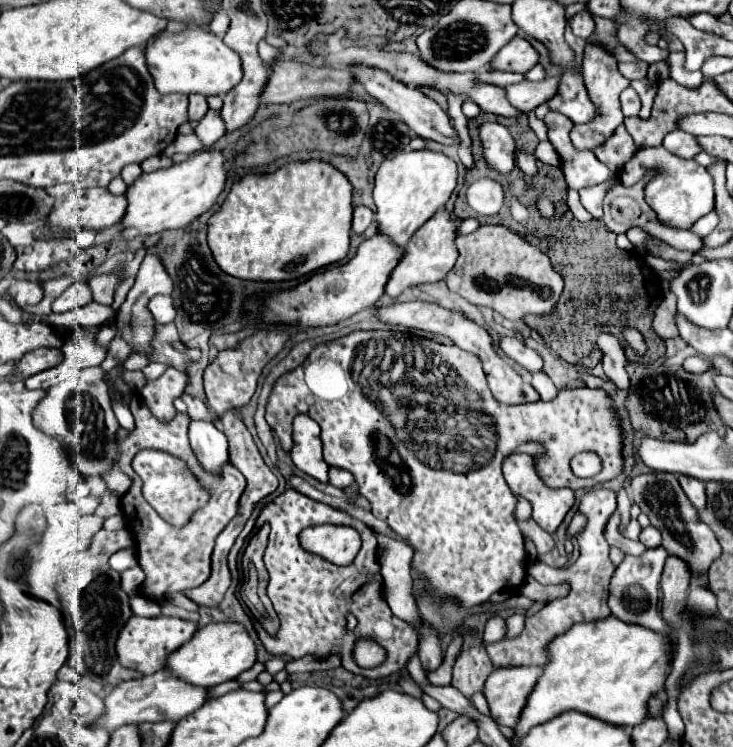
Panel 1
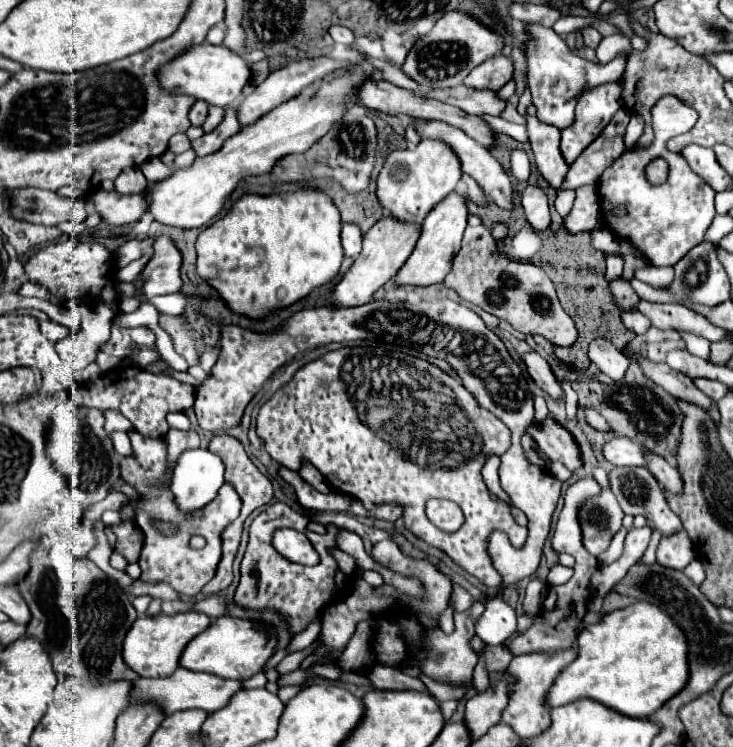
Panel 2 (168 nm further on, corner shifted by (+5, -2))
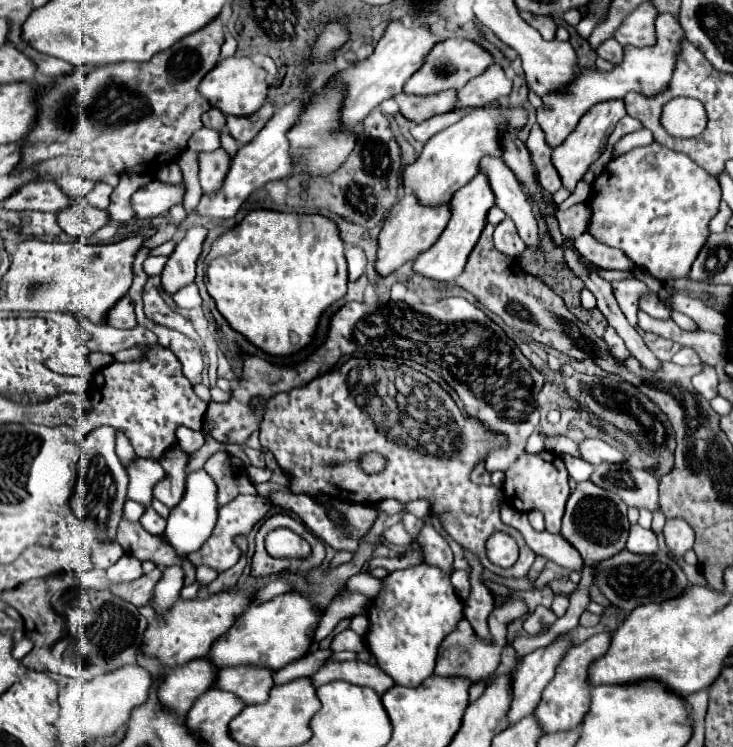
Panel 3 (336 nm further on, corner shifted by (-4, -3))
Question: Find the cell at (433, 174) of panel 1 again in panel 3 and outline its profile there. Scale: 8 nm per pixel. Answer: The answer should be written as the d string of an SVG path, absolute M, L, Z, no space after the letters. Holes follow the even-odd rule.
M496 101L476 107L474 111L466 113L458 123L440 131L424 145L422 157L404 169L404 187L412 189L420 203L426 205L440 205L450 201L450 197L480 171L482 157L502 157L502 135L508 129L524 129L526 121L528 111L524 107L506 107Z

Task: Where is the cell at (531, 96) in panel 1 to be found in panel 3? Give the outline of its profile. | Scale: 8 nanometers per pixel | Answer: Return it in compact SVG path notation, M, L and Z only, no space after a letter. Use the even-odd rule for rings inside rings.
M444 91L444 93L436 93L436 95L424 95L424 97L400 93L394 97L394 101L398 103L400 113L408 121L422 123L434 115L450 111L450 107L456 103L456 91Z

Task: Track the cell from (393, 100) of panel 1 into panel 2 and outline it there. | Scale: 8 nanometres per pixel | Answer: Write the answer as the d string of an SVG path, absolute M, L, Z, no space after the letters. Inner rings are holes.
M411 118L411 124L415 126L415 130L417 130L417 134L419 134L421 138L433 138L433 140L445 142L445 144L457 154L463 172L469 174L469 176L473 176L473 178L477 180L477 184L483 188L483 192L485 192L497 206L501 206L501 208L511 208L511 202L513 202L513 198L511 198L511 180L509 180L509 176L505 174L505 170L501 168L501 164L487 152L485 146L481 146L479 142L475 142L473 138L469 138L469 136L467 136L465 132L461 132L459 128L453 128L453 126L449 126L449 124L445 124L445 122L439 122L439 120Z

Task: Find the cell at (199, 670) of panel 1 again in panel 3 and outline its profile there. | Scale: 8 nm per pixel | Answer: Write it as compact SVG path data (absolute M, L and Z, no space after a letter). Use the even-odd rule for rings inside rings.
M292 591L270 601L252 605L244 611L234 627L212 645L210 661L214 661L220 669L236 667L236 665L264 665L272 669L282 669L288 663L304 657L312 645L314 631L320 623L320 611L306 599L304 595Z

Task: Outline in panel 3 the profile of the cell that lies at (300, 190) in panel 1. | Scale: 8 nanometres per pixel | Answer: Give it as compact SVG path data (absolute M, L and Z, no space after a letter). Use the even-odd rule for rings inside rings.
M256 209L256 211L248 213L242 219L242 223L232 233L224 233L220 239L216 239L212 243L212 251L208 253L208 257L206 257L204 263L206 263L206 289L208 289L208 295L216 303L216 309L222 313L222 317L228 321L228 325L234 331L238 331L240 335L244 335L252 345L256 345L260 351L264 351L270 357L292 357L298 351L302 351L304 347L308 347L314 341L320 315L330 305L334 305L338 299L342 299L346 295L346 285L348 285L344 245L342 245L342 239L338 235L338 227L330 219L326 219L322 215L296 215L296 213L278 213L278 211Z

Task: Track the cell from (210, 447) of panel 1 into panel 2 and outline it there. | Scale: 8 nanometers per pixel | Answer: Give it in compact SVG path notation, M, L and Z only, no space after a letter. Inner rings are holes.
M191 448L179 456L171 490L181 510L191 512L209 504L223 486L225 466L207 448Z

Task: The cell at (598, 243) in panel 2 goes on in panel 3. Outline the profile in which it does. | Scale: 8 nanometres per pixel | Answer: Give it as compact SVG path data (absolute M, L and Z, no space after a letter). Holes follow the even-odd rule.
M580 235L572 241L574 249L592 265L606 271L632 271L634 263L618 249L600 245L598 241L590 241L588 235Z

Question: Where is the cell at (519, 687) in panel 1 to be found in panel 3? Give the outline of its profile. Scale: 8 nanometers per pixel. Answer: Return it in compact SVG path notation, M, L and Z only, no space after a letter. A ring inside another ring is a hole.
M610 631L598 633L598 635L590 637L590 639L586 639L584 643L572 647L564 655L562 663L556 669L556 677L544 689L542 701L534 711L534 715L538 717L544 731L570 731L570 729L576 729L584 721L584 715L588 713L588 703L590 703L588 667L590 667L590 663L600 659L600 655L604 655L604 651L608 651L610 637L612 637Z

